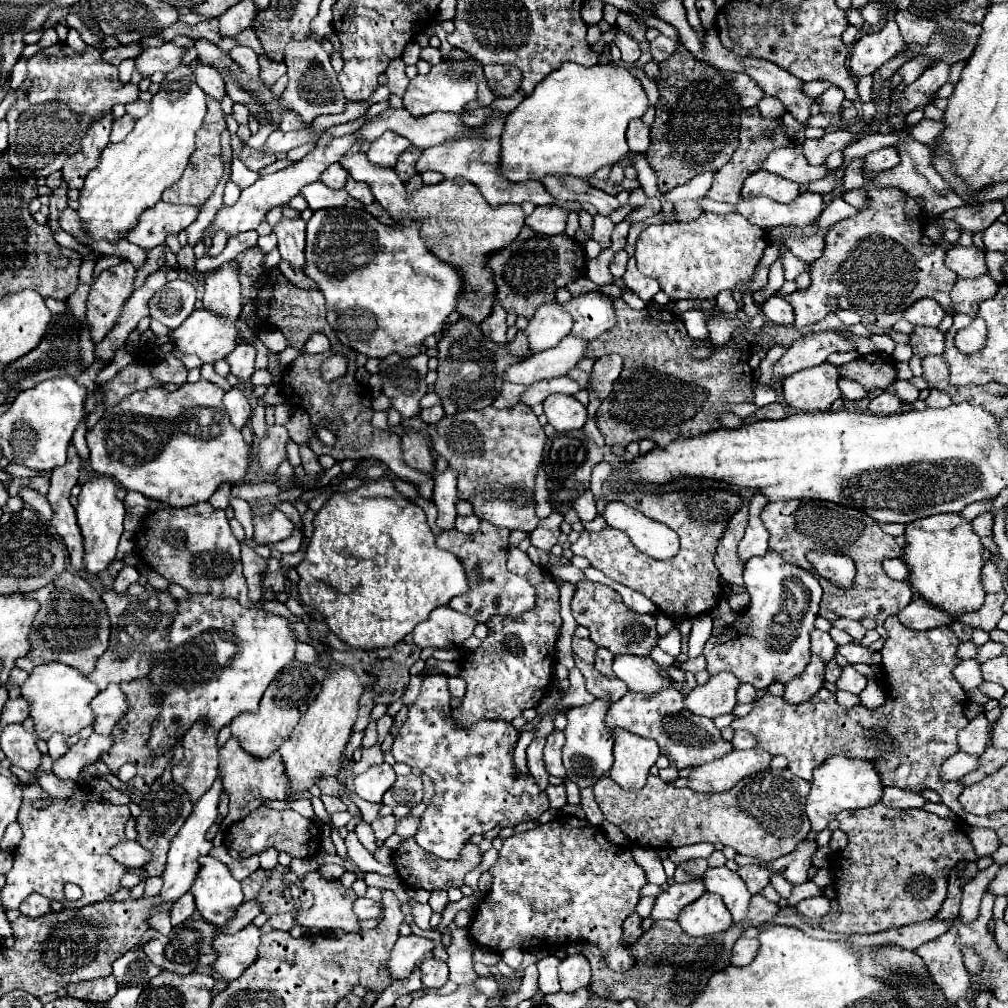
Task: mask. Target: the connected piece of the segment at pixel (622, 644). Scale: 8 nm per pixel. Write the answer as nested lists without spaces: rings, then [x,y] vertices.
[[[581,579],[577,583],[577,591],[571,607],[573,607],[573,617],[577,625],[587,627],[591,633],[591,639],[599,647],[609,649],[613,655],[627,655],[627,653],[649,655],[661,637],[655,629],[655,615],[641,615],[631,611],[621,601],[621,595],[607,585]]]

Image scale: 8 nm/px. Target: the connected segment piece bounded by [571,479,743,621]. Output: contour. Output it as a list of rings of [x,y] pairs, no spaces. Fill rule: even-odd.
[[[697,479],[695,483],[691,483],[693,487],[679,493],[667,493],[667,495],[653,495],[643,491],[619,493],[621,501],[629,501],[629,505],[635,507],[637,511],[645,515],[653,515],[657,521],[663,521],[679,535],[681,547],[673,559],[667,559],[667,561],[651,559],[649,555],[635,549],[627,533],[613,527],[607,527],[599,533],[583,531],[577,543],[571,545],[571,551],[575,555],[587,557],[591,561],[591,567],[603,571],[611,579],[617,579],[617,583],[623,583],[643,593],[645,597],[649,597],[659,607],[659,611],[673,621],[693,619],[697,615],[709,613],[723,595],[721,575],[713,563],[715,547],[725,531],[725,525],[731,519],[729,513],[733,515],[743,501],[739,495],[729,493],[713,483],[715,481],[701,483]]]

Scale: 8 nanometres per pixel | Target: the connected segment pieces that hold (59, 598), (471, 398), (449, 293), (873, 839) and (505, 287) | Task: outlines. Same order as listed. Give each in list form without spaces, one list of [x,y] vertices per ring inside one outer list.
[[[63,571],[53,583],[29,593],[29,599],[37,599],[41,607],[33,619],[33,631],[29,633],[31,649],[23,659],[17,659],[15,665],[31,673],[41,663],[57,661],[81,673],[91,673],[109,643],[109,615],[99,593],[83,577]]]
[[[459,319],[457,323],[453,323],[451,327],[447,327],[447,333],[445,333],[445,337],[439,341],[439,345],[437,345],[437,359],[439,359],[439,367],[437,367],[437,381],[435,381],[435,393],[441,397],[441,405],[443,405],[443,409],[445,409],[445,413],[447,415],[455,415],[455,413],[459,413],[459,411],[467,411],[467,409],[483,409],[483,407],[487,407],[487,405],[491,405],[491,401],[499,395],[499,391],[501,391],[501,385],[503,385],[503,371],[509,367],[509,365],[513,365],[515,361],[521,361],[521,359],[515,359],[515,357],[511,357],[509,353],[507,353],[507,347],[501,347],[501,345],[497,345],[497,343],[493,343],[491,339],[485,339],[485,335],[481,333],[481,329],[477,327],[477,325],[471,325],[467,319]]]
[[[335,207],[315,211],[307,221],[307,245],[303,273],[311,277],[327,299],[327,321],[339,341],[367,357],[385,359],[391,353],[419,355],[425,337],[439,333],[445,319],[455,311],[461,293],[461,275],[441,263],[423,245],[417,223],[409,227],[383,225],[363,209]]]
[[[881,801],[853,811],[841,811],[837,815],[839,829],[847,833],[849,843],[837,855],[837,865],[833,865],[833,883],[837,891],[837,901],[841,905],[841,913],[835,923],[825,915],[821,919],[821,927],[833,933],[879,933],[891,927],[911,925],[915,921],[931,919],[943,899],[947,889],[949,871],[959,861],[977,861],[977,853],[973,851],[967,835],[955,825],[953,819],[937,817],[935,813],[923,809],[891,809]]]
[[[525,225],[509,247],[489,257],[487,265],[495,275],[497,299],[505,311],[513,311],[525,319],[531,319],[537,307],[555,301],[557,289],[567,287],[585,275],[585,249],[579,241],[567,237],[565,233],[555,237],[537,235],[537,231]]]

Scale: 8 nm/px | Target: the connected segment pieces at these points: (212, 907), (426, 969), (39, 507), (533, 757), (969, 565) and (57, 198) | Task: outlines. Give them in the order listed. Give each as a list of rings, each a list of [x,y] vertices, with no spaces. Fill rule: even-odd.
[[[211,855],[201,857],[201,871],[197,873],[191,893],[201,917],[213,925],[227,923],[243,903],[241,883],[233,879],[227,865]]]
[[[427,959],[421,963],[421,979],[427,989],[441,989],[447,983],[447,963]]]
[[[25,487],[25,489],[21,489],[19,491],[19,497],[33,509],[33,511],[37,511],[41,517],[45,517],[45,519],[51,519],[51,507],[49,507],[49,501],[47,501],[47,497],[45,495],[39,495],[37,491],[33,491],[33,489],[29,489],[29,487]]]
[[[535,739],[527,747],[527,767],[541,789],[545,789],[549,785],[549,781],[547,781],[549,773],[545,771],[545,763],[543,763],[543,747],[545,747],[545,739]]]
[[[953,513],[917,519],[907,525],[905,539],[903,559],[909,567],[909,585],[921,595],[921,599],[943,609],[951,617],[977,611],[983,605],[985,591],[979,579],[983,569],[983,545],[969,521]]]
[[[61,181],[61,185],[57,189],[53,189],[51,195],[49,195],[49,199],[51,199],[51,203],[49,203],[49,209],[51,209],[51,213],[49,213],[49,227],[53,227],[53,229],[59,227],[57,225],[59,211],[67,207],[67,189],[69,187],[65,185],[65,181]]]

